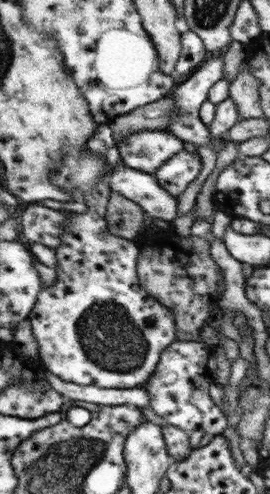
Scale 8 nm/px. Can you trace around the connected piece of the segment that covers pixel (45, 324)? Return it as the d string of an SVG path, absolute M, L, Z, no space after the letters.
M103 169L103 179L85 193L87 210L83 213L65 211L68 215L62 233L62 244L54 249L57 277L53 285L44 287L31 310L31 332L39 346L39 356L50 373L68 383L95 385L101 388L134 389L149 383L163 351L176 341L175 317L161 300L149 295L138 276L140 249L133 240L113 235L106 220L106 207L112 192L109 186L111 169Z

